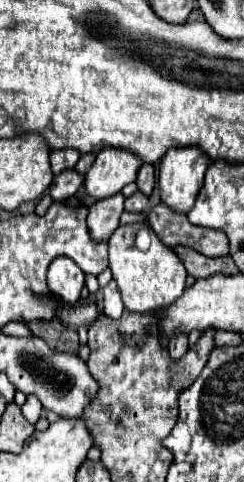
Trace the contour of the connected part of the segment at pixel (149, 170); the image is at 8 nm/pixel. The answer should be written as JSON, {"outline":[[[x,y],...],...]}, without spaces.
{"outline":[[[145,164],[141,170],[139,170],[139,176],[137,176],[137,186],[143,194],[151,194],[151,190],[155,188],[155,168],[153,164]]]}

